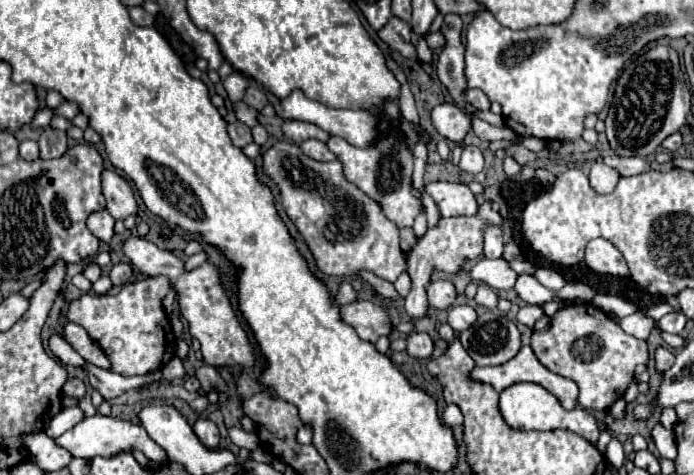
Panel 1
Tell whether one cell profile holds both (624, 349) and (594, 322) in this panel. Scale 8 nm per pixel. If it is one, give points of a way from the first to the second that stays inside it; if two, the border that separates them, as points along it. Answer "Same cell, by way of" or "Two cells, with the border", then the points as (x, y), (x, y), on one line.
Same cell, by way of (608, 335)

